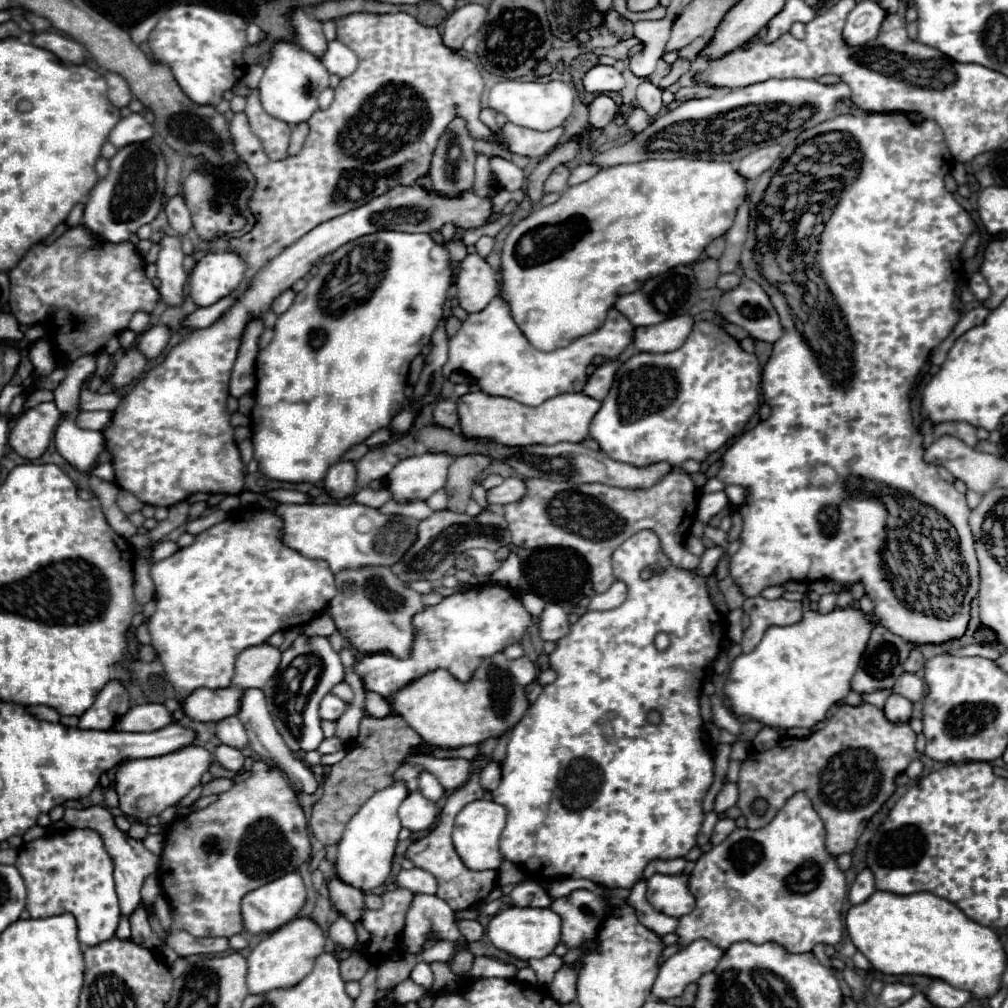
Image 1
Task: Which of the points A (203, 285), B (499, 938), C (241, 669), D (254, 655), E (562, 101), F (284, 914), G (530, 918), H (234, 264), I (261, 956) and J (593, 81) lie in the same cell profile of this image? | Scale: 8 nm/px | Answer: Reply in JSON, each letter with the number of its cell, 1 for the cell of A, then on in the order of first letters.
{"A":1,"B":2,"C":3,"D":3,"E":4,"F":5,"G":2,"H":1,"I":6,"J":7}

